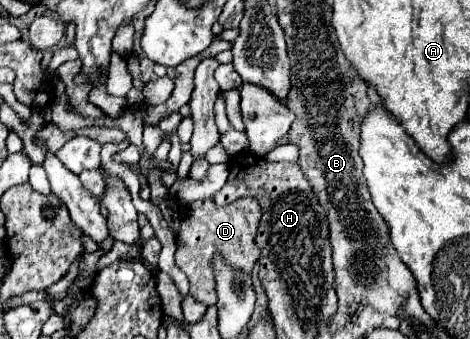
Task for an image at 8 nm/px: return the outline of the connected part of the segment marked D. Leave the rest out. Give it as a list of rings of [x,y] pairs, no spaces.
[[[240,198],[228,206],[216,206],[212,200],[194,200],[186,204],[176,236],[176,266],[188,276],[190,292],[200,302],[216,302],[216,282],[212,272],[212,256],[218,254],[228,266],[250,272],[260,258],[260,248],[254,242],[260,224],[260,206],[256,198]]]

